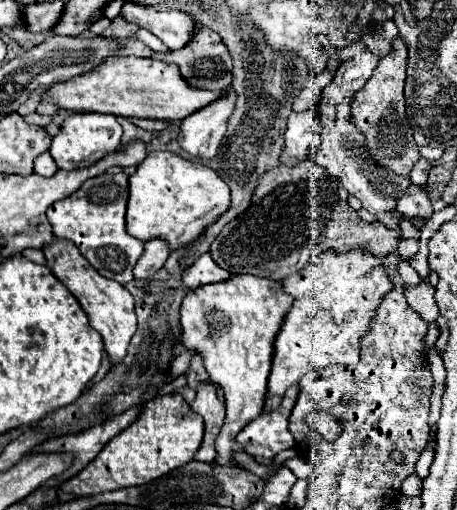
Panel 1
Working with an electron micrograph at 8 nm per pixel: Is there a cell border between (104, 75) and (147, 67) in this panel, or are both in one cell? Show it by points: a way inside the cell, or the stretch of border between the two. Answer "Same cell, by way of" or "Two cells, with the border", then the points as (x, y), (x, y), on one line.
Same cell, by way of (125, 71)

